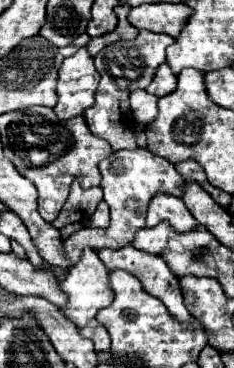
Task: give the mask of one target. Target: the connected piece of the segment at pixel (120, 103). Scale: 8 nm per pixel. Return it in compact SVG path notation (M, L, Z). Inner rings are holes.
M140 31L134 41L118 41L114 45L108 45L94 57L96 69L100 71L102 79L96 89L96 103L90 107L84 117L88 121L90 131L96 137L106 139L114 151L120 149L136 149L136 137L134 137L134 119L130 119L130 105L128 95L136 89L146 89L158 69L166 61L166 47L172 45L174 39L170 35L160 35L152 31Z

